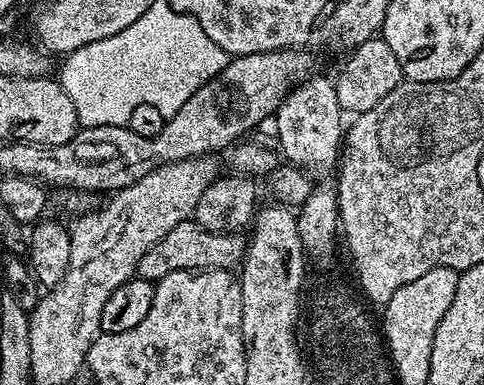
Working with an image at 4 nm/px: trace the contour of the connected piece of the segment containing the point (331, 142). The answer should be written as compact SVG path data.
M315 74L309 80L297 84L286 95L284 102L278 107L276 121L278 120L278 144L285 163L295 164L297 168L303 168L311 177L326 176L335 171L340 162L340 149L344 144L344 113L340 106L340 98L336 98L336 86L328 75Z

